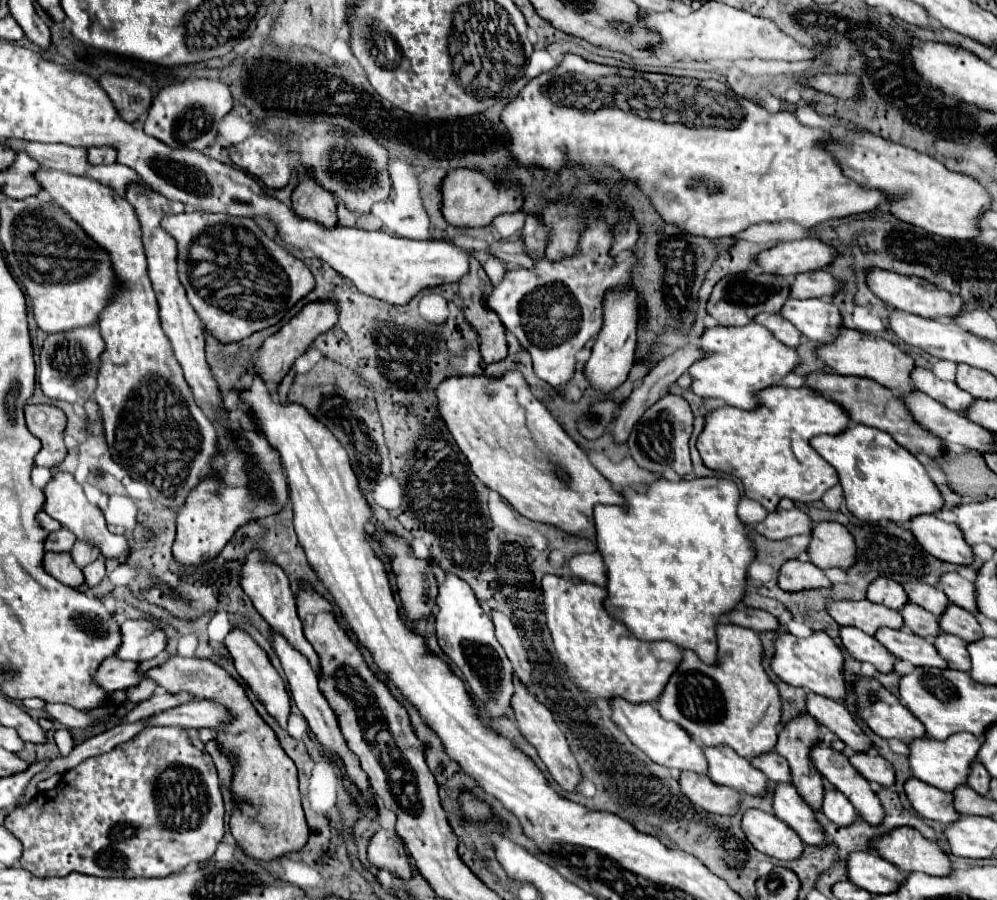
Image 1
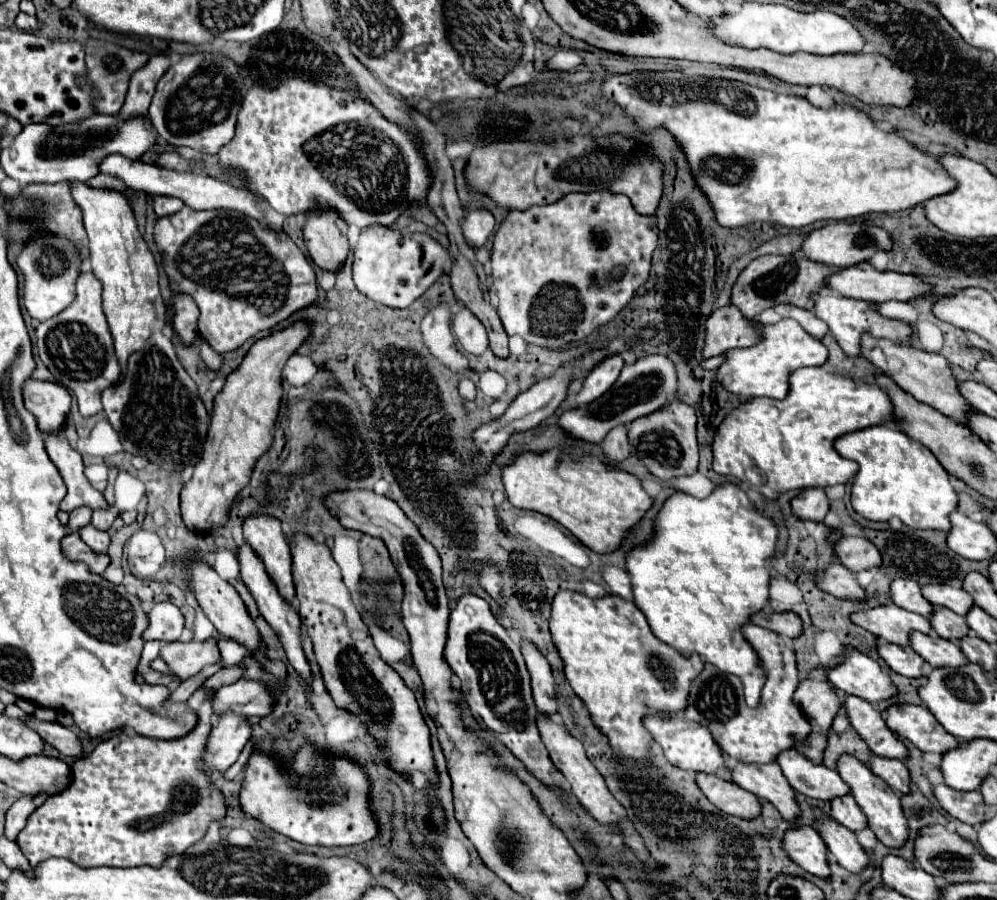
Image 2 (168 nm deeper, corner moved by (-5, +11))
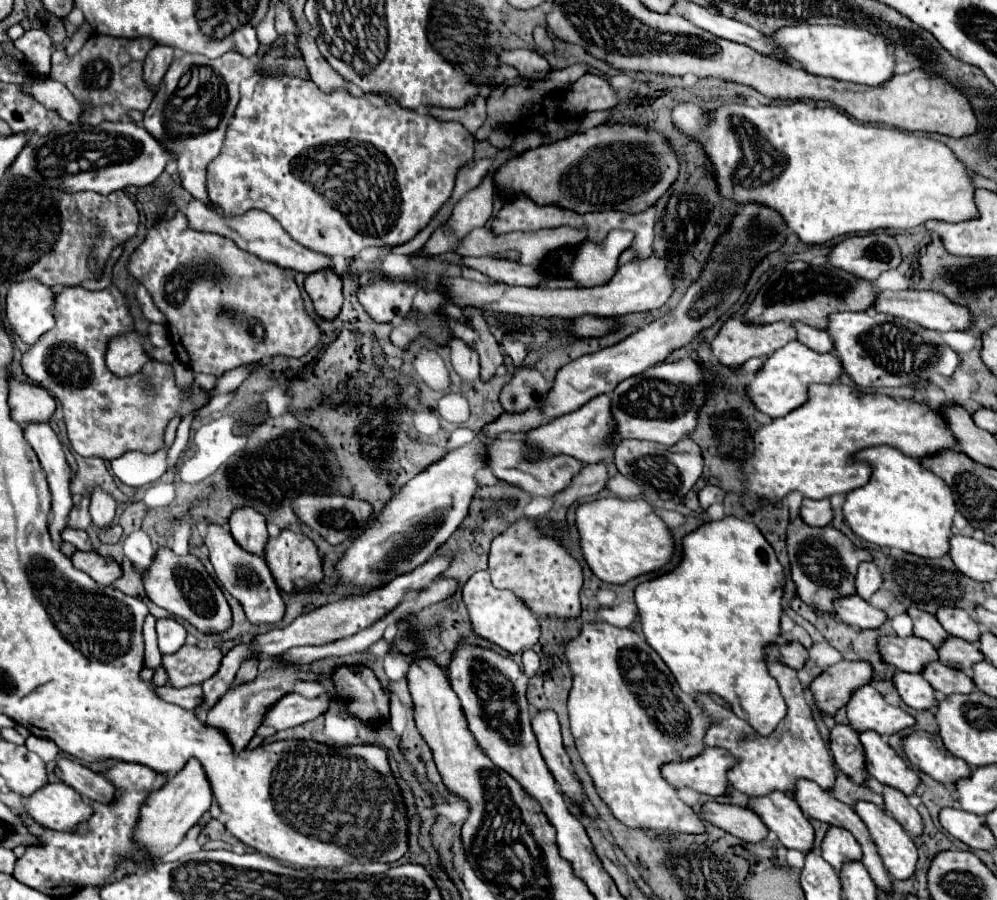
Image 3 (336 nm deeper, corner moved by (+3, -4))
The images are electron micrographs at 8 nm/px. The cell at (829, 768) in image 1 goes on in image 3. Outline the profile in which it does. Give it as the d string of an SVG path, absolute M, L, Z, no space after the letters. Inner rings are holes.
M859 802L855 812L865 822L879 850L883 866L895 880L909 880L917 868L917 846L897 820L869 802Z

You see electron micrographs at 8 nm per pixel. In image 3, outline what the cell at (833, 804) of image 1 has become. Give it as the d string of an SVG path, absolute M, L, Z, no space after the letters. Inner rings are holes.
M829 828L821 844L821 854L827 862L831 862L835 872L841 872L845 862L861 860L859 842L843 828Z

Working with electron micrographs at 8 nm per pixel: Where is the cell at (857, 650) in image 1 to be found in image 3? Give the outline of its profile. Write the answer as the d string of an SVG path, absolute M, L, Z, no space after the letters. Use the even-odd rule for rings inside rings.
M897 672L893 678L899 696L903 698L903 702L909 708L915 710L931 710L935 708L939 702L935 698L935 690L931 688L931 684L921 676L921 674L905 674L905 672Z

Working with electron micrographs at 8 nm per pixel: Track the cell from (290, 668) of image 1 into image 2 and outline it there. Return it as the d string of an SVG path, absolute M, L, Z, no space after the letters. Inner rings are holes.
M243 545L239 547L239 553L237 553L237 559L239 559L239 565L241 565L241 577L245 581L245 585L249 587L251 595L257 599L257 607L261 611L261 615L265 617L265 621L271 625L271 629L277 633L285 653L287 653L287 659L289 663L293 665L293 669L299 673L299 677L303 679L305 685L311 687L313 683L313 673L311 673L311 667L309 667L309 661L305 657L305 651L301 647L301 619L297 615L297 611L287 603L283 601L283 597L277 593L275 585L271 583L271 579L267 577L265 573L265 565L261 563L261 559L255 555L255 551L249 547L249 545Z

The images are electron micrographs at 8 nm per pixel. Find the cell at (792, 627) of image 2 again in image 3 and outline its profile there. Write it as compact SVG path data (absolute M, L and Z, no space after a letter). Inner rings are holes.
M791 642L791 644L773 644L773 646L767 646L767 656L769 660L775 660L775 662L781 662L781 664L787 664L789 668L793 670L801 670L807 662L807 650L799 644L799 642Z

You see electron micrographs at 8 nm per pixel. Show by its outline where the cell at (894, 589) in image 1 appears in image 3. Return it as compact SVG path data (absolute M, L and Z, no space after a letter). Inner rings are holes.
M911 608L909 616L911 616L913 624L915 624L915 628L913 628L915 636L925 638L925 640L931 642L935 648L943 646L945 640L949 638L949 632L937 622L937 618L935 618L933 614L923 612L923 610L917 610L917 608Z

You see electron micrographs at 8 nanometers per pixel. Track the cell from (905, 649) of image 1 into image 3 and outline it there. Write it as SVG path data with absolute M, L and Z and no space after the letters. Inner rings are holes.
M941 662L929 664L923 670L923 678L937 690L941 696L951 696L951 694L971 694L975 688L975 682L971 680L969 674L963 670L947 668Z

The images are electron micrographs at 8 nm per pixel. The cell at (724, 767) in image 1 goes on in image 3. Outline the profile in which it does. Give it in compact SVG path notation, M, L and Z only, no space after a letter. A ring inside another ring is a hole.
M771 792L771 796L761 796L759 800L749 800L749 808L755 810L761 820L773 830L785 848L809 854L813 850L815 832L801 808L791 796L783 792Z

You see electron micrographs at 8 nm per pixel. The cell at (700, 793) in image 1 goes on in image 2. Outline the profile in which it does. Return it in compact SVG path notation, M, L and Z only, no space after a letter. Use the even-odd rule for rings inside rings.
M697 773L695 783L703 791L703 795L707 795L709 801L715 807L719 807L723 813L735 815L735 817L759 815L759 809L761 809L759 799L753 793L741 789L739 785L731 781L723 781L717 775L709 775L709 773Z

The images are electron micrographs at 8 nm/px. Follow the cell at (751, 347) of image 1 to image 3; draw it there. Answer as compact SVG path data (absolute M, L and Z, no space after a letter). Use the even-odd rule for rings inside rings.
M793 340L791 344L777 350L773 356L769 356L765 360L763 368L755 374L747 392L749 392L751 400L755 400L757 410L761 410L763 414L767 414L771 418L781 418L781 416L787 416L791 410L799 408L801 404L805 404L809 384L813 384L813 382L831 384L831 382L839 380L841 374L843 374L843 364L841 364L839 356L817 354L811 348L807 348L805 344Z

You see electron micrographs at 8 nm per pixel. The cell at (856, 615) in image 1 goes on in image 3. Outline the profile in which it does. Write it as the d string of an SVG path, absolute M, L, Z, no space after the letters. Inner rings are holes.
M883 636L879 640L881 656L887 664L893 664L901 672L921 674L923 668L935 660L939 654L933 644L927 640L919 640L917 636L899 638L899 636Z

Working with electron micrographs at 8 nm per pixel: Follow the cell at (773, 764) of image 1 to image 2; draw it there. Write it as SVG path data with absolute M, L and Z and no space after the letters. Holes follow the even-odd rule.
M795 749L781 751L775 761L779 763L789 785L807 797L831 801L837 795L849 793L849 787L843 783L837 771L827 769L825 765L813 765Z

